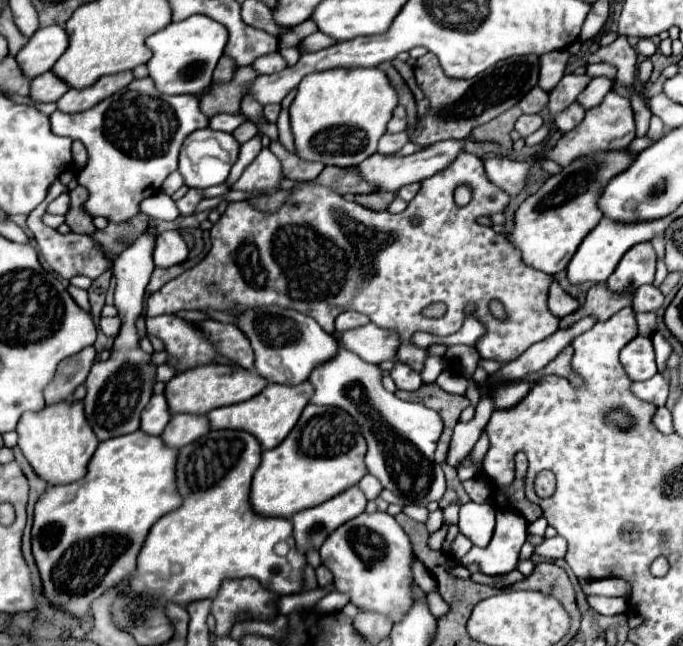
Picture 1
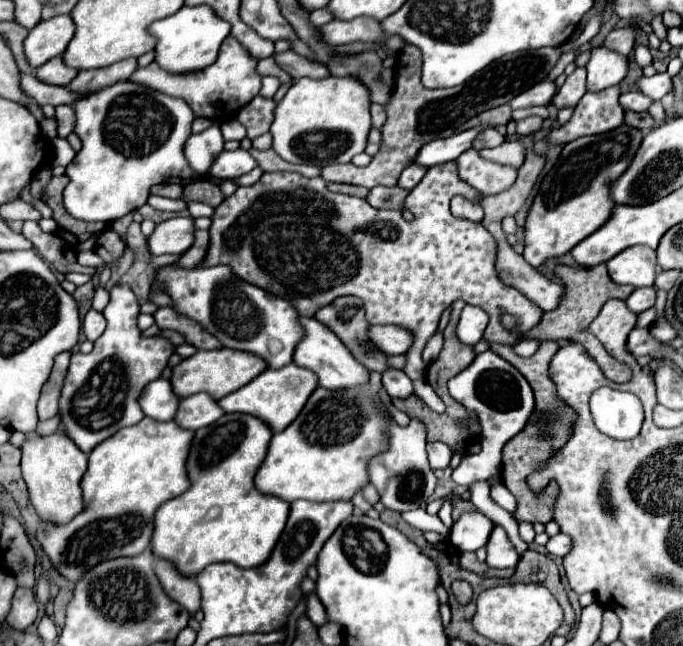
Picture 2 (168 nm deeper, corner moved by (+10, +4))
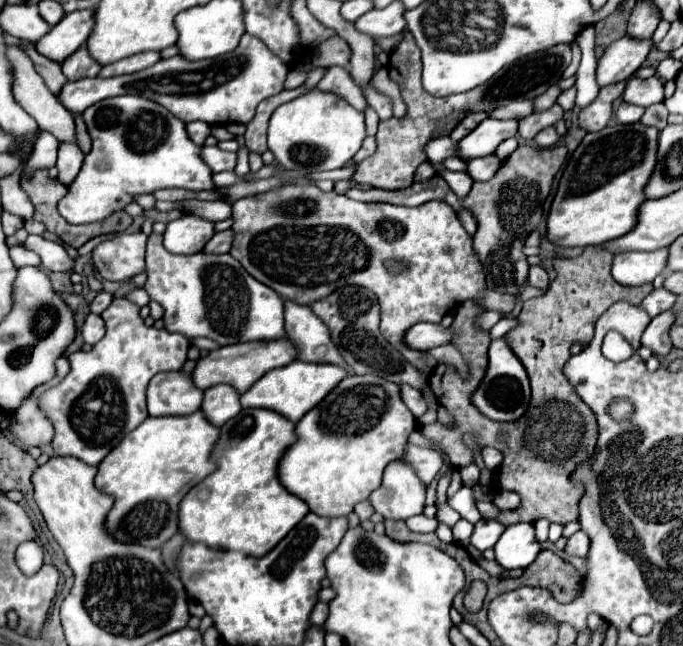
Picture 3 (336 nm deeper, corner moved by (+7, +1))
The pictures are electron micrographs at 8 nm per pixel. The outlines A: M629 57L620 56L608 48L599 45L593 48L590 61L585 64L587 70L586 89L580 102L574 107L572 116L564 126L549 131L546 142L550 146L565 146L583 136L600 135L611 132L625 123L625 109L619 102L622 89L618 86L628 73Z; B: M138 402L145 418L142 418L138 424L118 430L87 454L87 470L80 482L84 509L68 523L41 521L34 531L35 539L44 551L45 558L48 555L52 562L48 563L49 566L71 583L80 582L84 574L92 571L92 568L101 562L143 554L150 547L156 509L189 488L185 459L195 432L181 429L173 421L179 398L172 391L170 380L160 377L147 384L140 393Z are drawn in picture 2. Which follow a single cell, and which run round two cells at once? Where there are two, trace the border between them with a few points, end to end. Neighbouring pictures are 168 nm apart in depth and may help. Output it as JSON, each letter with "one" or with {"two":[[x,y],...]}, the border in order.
{"A":{"two":[[617,85],[609,86],[599,91],[587,92]]},"B":{"two":[[145,417],[151,417],[157,421],[172,421]]}}

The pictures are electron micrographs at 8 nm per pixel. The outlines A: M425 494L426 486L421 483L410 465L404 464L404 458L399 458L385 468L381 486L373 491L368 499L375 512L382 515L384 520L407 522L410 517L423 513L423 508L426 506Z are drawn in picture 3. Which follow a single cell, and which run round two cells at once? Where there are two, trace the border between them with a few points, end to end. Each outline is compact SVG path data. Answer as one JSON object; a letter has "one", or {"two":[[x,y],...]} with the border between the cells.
{"A":"one"}

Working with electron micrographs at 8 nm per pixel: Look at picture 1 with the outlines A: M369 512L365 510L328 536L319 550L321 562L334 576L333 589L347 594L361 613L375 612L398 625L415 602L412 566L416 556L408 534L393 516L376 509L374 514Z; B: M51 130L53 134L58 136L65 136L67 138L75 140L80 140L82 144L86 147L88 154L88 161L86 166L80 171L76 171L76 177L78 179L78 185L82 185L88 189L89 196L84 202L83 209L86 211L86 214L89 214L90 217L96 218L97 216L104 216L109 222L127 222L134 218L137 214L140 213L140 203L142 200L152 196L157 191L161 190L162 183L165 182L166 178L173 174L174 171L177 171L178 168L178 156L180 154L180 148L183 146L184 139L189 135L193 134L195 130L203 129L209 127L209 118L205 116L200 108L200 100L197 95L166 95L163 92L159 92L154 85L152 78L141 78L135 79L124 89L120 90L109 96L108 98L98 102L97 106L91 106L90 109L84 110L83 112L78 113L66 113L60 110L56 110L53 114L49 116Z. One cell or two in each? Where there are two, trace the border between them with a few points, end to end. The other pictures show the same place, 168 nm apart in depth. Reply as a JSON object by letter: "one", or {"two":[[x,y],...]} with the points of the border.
{"A":"one","B":"one"}

